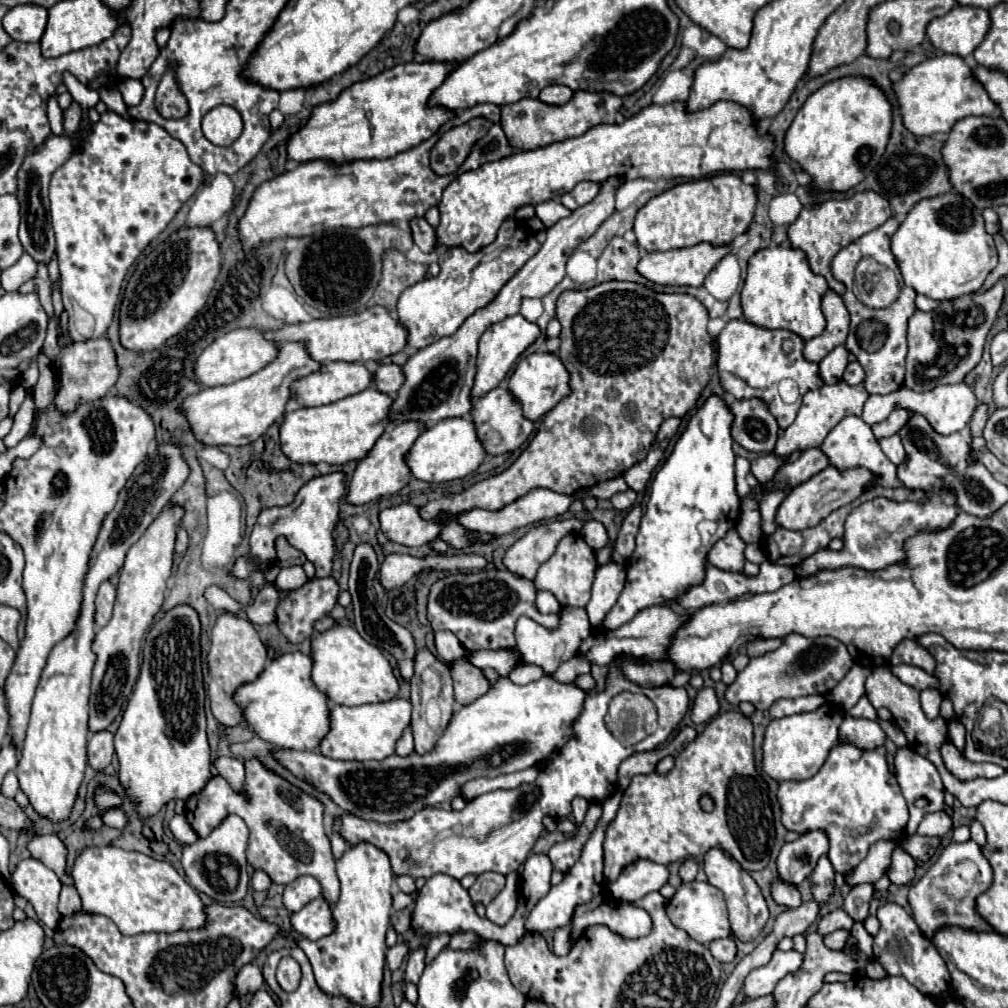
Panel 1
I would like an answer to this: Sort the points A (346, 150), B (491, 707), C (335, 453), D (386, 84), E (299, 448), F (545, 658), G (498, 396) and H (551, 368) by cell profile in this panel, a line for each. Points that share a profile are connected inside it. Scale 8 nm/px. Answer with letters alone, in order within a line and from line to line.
A D
B
C E
F
G
H

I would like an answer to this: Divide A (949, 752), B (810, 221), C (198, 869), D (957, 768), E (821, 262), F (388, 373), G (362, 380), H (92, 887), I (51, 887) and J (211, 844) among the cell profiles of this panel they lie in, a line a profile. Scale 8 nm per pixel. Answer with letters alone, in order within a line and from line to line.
A D
B E
C J
F
G
H
I

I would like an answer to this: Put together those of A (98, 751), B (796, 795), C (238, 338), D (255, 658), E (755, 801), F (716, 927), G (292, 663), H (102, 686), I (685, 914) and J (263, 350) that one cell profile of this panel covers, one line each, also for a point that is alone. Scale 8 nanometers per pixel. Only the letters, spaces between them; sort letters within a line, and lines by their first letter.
A
B
C J
D
E
F I
G
H

